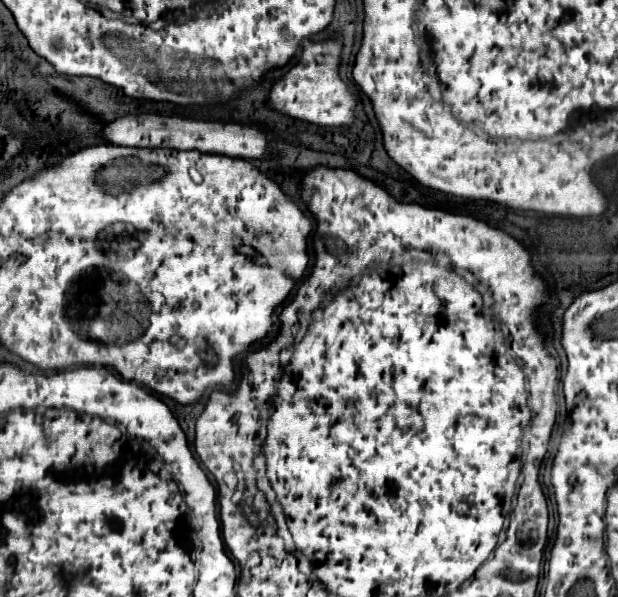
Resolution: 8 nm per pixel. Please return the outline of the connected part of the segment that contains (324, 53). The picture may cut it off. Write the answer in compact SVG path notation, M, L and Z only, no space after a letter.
M306 42L300 62L270 90L270 106L282 114L306 120L318 126L350 126L354 122L356 96L338 76L340 44L338 42Z

